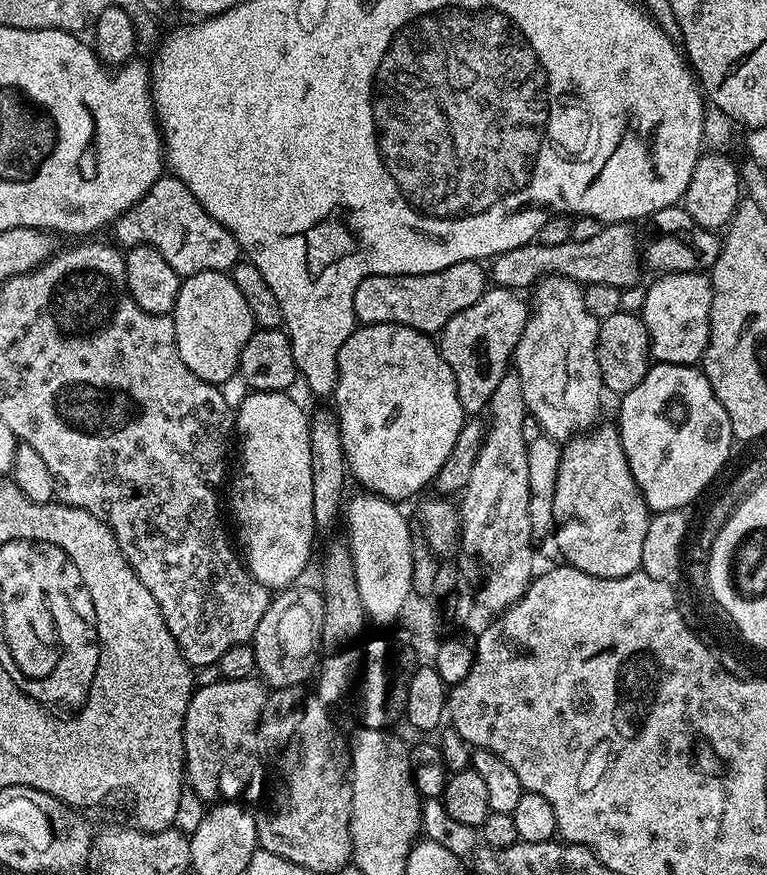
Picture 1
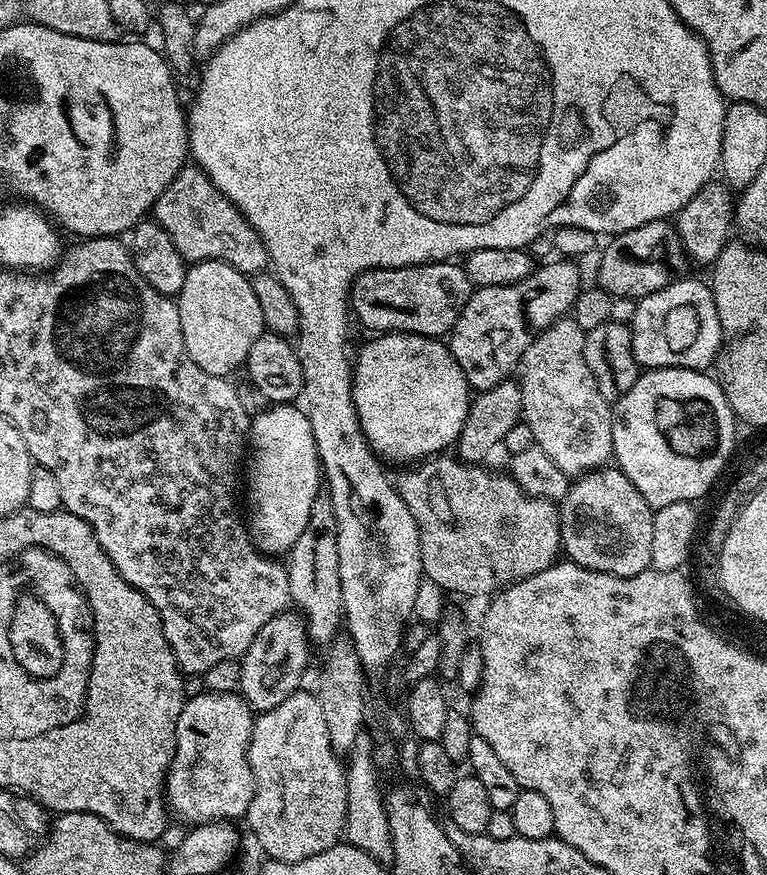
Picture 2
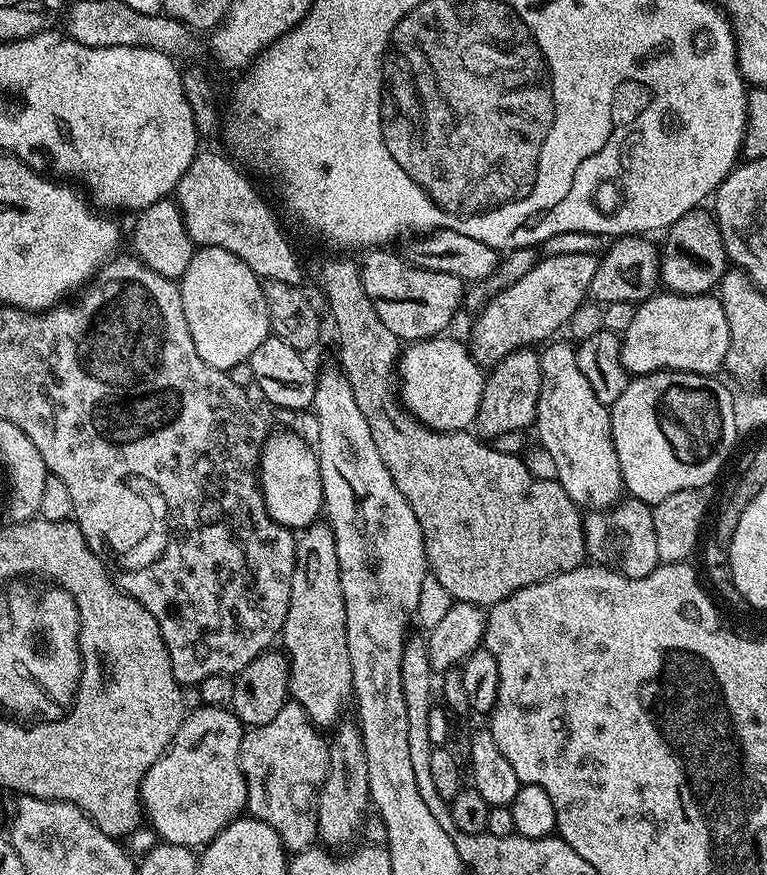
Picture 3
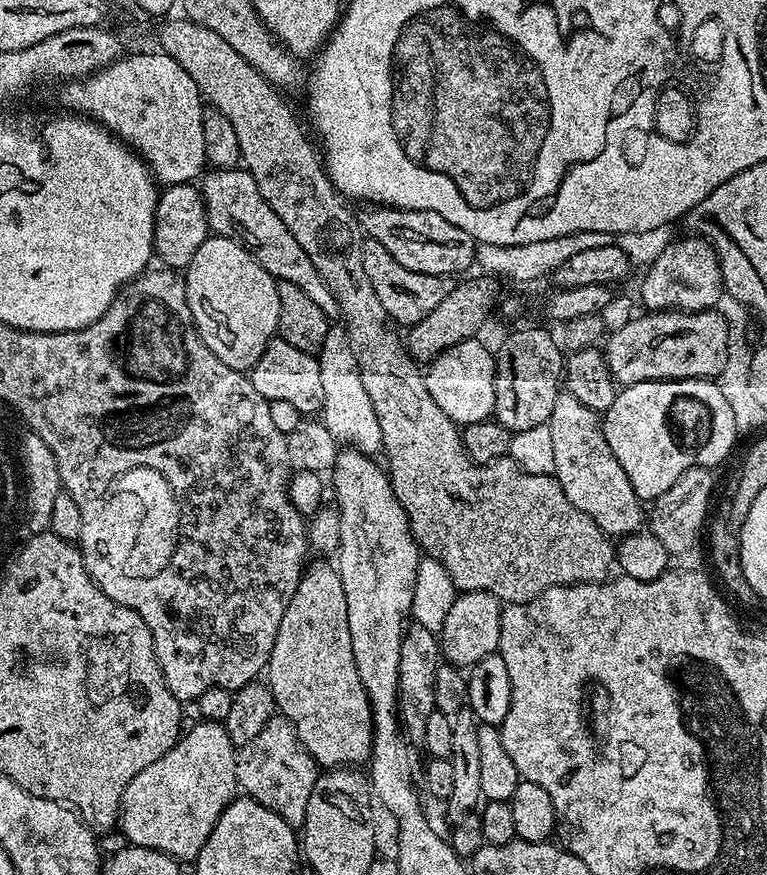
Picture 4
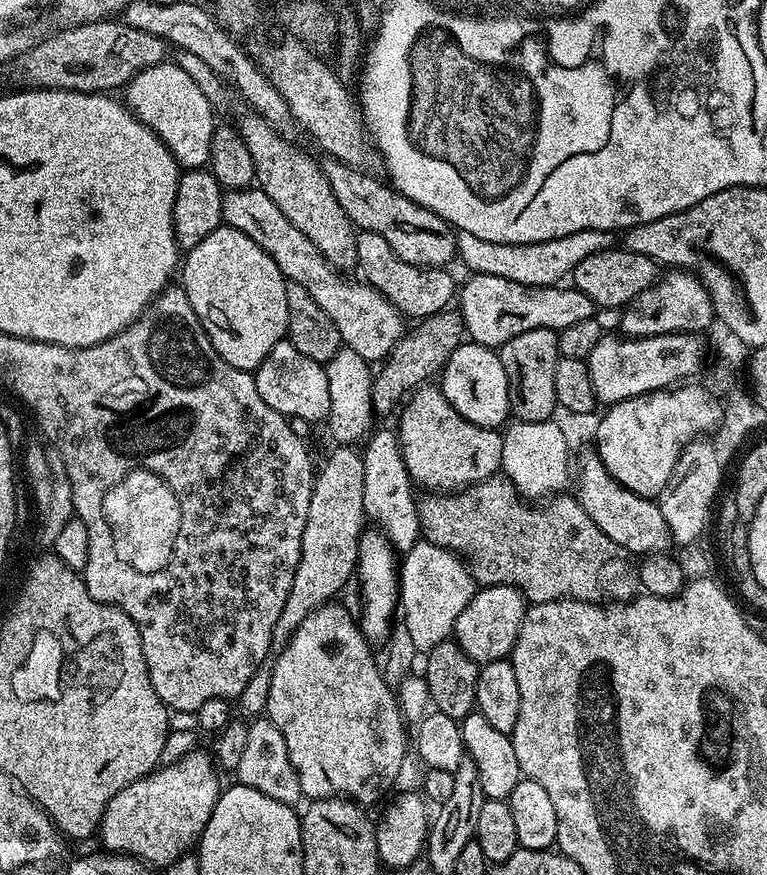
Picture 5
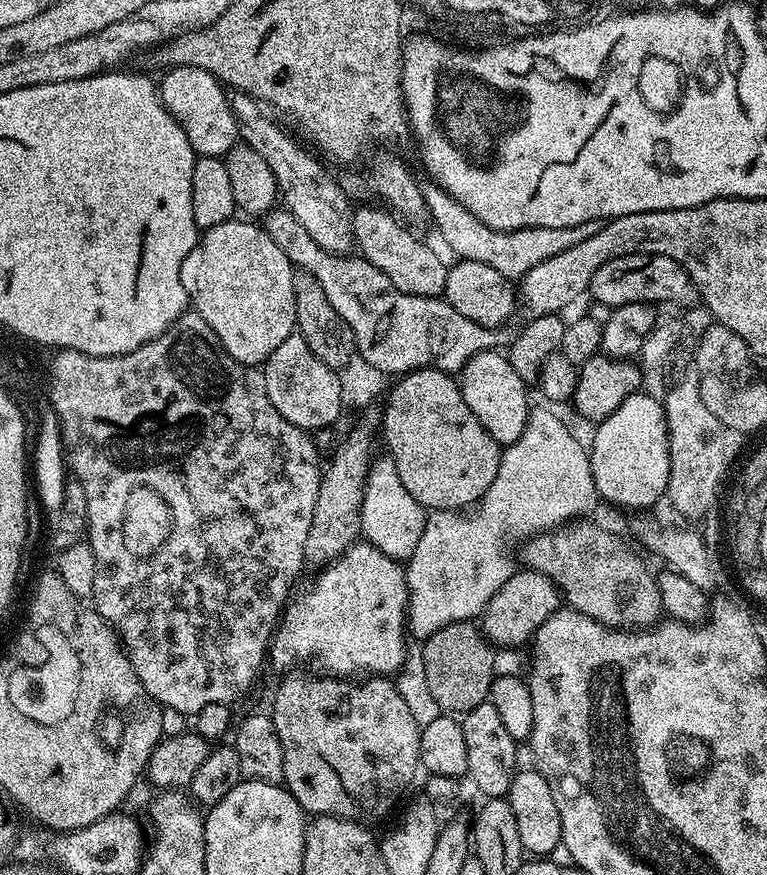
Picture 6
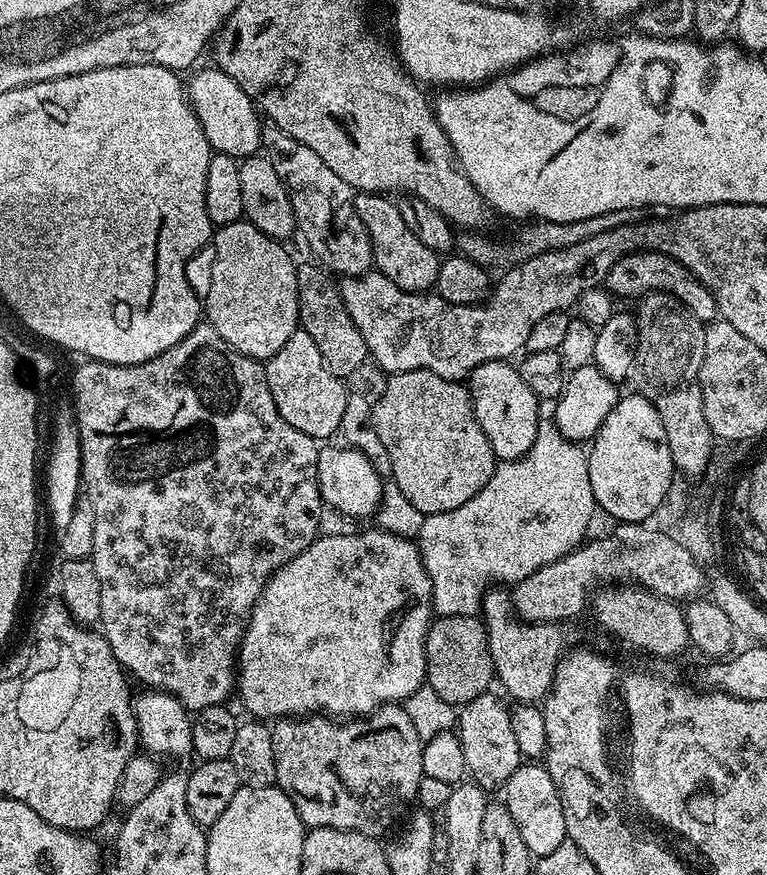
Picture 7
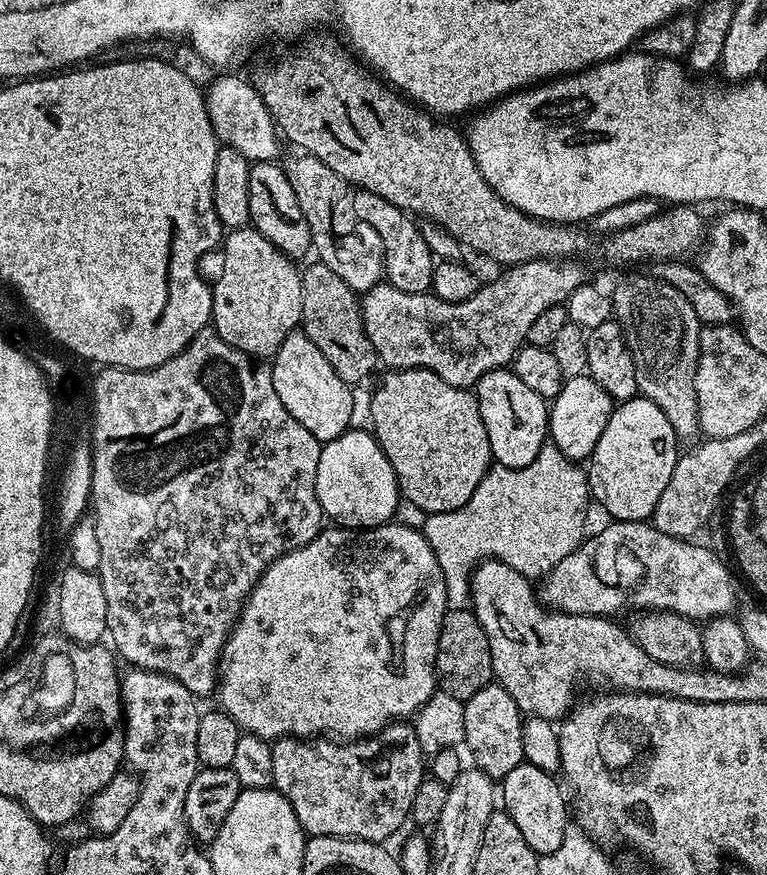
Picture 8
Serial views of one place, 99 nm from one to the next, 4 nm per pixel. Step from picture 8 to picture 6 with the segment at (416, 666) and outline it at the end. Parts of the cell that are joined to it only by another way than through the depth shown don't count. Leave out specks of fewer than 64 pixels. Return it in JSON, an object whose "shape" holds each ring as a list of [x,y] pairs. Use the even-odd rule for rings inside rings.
{"shape":[[[355,542],[344,553],[341,554],[332,563],[327,563],[319,569],[320,572],[316,576],[316,581],[309,586],[308,592],[304,592],[300,597],[289,599],[286,607],[283,609],[278,623],[275,626],[275,631],[272,634],[270,641],[270,664],[276,668],[291,669],[292,663],[297,660],[300,664],[308,664],[311,660],[316,660],[316,664],[321,673],[327,674],[333,678],[356,678],[361,674],[371,674],[372,676],[382,676],[385,678],[391,677],[400,671],[404,664],[406,653],[406,645],[404,646],[404,636],[406,637],[406,621],[408,619],[408,583],[404,577],[405,565],[394,557],[388,557],[382,550],[374,547],[367,542]]]}

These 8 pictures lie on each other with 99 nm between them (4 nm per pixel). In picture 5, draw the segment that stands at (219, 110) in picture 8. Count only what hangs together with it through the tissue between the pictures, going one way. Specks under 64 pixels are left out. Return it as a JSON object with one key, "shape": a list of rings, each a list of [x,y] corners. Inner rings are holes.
{"shape":[[[175,62],[142,70],[123,89],[122,100],[142,123],[160,135],[160,141],[171,150],[181,169],[207,165],[218,116],[194,79]]]}

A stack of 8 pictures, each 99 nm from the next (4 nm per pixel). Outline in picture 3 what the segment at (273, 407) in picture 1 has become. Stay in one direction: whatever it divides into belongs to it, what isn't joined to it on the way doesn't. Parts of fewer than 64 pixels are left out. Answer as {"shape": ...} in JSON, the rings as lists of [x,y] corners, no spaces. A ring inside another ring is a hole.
{"shape":[[[276,432],[267,437],[264,449],[260,452],[260,490],[264,494],[264,505],[274,522],[293,530],[303,530],[317,523],[324,507],[322,494],[322,478],[320,477],[320,460],[316,457],[316,449],[300,436],[292,432]]]}

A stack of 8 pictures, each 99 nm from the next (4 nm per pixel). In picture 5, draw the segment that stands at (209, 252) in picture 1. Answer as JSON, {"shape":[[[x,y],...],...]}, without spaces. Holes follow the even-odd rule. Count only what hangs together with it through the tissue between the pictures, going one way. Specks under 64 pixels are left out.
{"shape":[[[259,186],[225,191],[222,214],[224,215],[223,223],[227,227],[242,230],[242,234],[254,238],[254,242],[258,242],[258,246],[262,246],[262,250],[266,250],[266,254],[270,254],[270,258],[274,258],[274,262],[278,262],[278,270],[282,270],[285,280],[303,286],[305,290],[310,290],[310,298],[314,298],[314,302],[318,302],[318,306],[322,306],[322,310],[326,310],[330,322],[334,322],[334,326],[338,326],[341,345],[355,350],[369,362],[387,360],[396,343],[406,333],[406,326],[404,326],[406,320],[377,288],[373,288],[371,284],[360,278],[351,280],[348,277],[351,275],[345,274],[341,269],[332,265],[320,253],[318,246],[314,246],[314,242],[310,242],[310,238],[306,238],[306,234],[302,234],[302,230],[298,230],[298,226],[294,226],[294,222],[290,222],[290,218],[286,218],[286,214],[282,214],[282,210],[278,210],[278,206],[274,206],[273,200]]]}

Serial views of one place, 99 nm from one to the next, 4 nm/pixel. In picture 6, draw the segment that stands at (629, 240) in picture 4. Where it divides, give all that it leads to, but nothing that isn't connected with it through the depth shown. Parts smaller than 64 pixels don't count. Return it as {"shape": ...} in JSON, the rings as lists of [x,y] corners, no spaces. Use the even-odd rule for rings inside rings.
{"shape":[[[428,182],[423,185],[422,198],[426,198],[426,206],[432,215],[431,223],[434,228],[436,224],[445,246],[453,252],[453,257],[470,262],[482,262],[513,282],[523,280],[526,274],[530,274],[530,270],[534,270],[534,266],[541,265],[548,258],[554,258],[556,254],[562,254],[562,250],[570,250],[570,246],[578,246],[578,242],[594,238],[594,234],[598,234],[598,230],[602,230],[605,223],[602,220],[591,220],[578,226],[544,226],[503,232],[494,230],[478,218],[474,218],[474,214],[470,214],[464,206],[434,183]]]}

